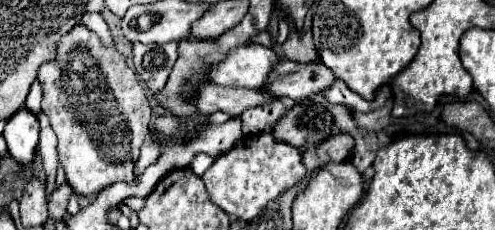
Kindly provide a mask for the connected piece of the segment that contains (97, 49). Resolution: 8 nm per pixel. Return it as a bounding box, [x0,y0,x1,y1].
[38,24,152,196]

